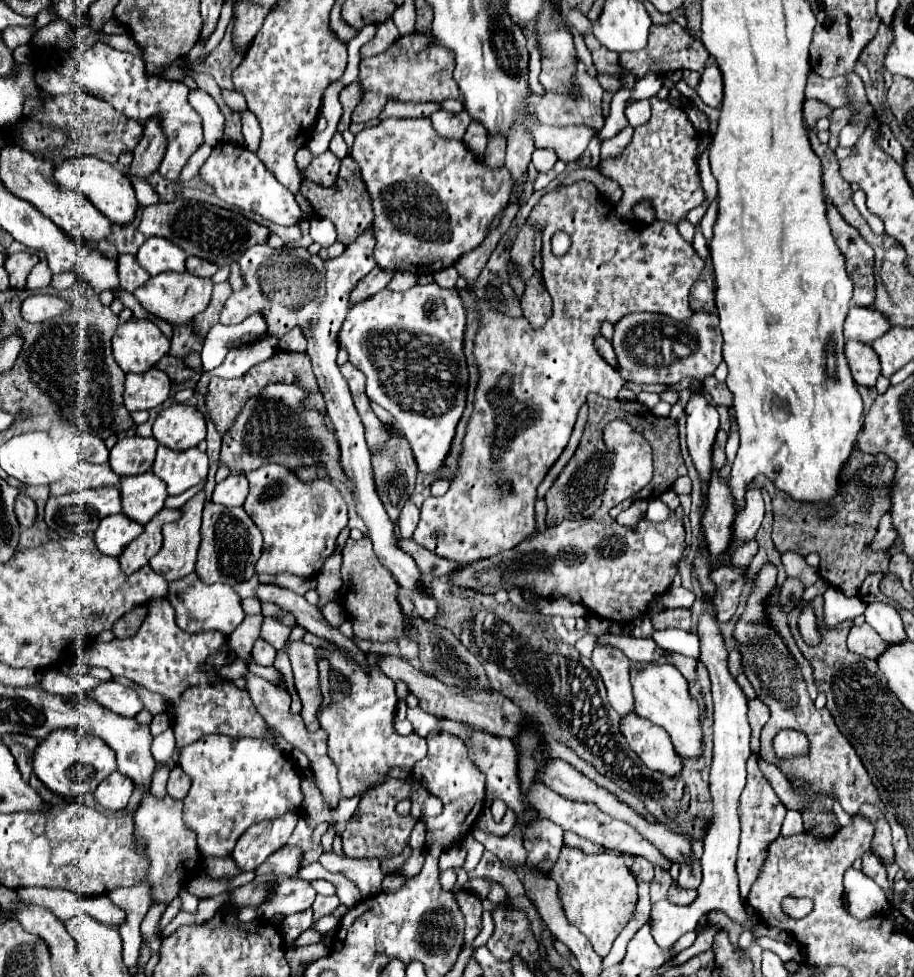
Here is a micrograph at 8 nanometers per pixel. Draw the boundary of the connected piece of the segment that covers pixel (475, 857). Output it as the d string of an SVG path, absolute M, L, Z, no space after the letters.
M471 832L460 839L460 844L467 850L466 860L462 867L469 873L479 863L485 847L473 838Z

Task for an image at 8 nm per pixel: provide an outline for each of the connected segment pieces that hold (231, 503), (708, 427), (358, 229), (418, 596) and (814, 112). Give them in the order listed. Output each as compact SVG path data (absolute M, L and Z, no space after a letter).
M230 475L220 481L212 493L212 501L224 507L240 507L248 495L248 481L244 475Z
M694 381L692 391L694 395L686 405L686 445L702 487L706 487L714 473L712 447L720 429L720 419L714 405L710 405L700 393L700 381Z
M302 147L298 149L296 153L296 165L298 165L298 171L302 175L302 195L312 203L314 207L314 213L318 217L326 217L334 223L336 231L338 231L338 241L344 243L344 245L350 245L350 241L354 241L374 219L374 211L372 211L372 199L370 199L370 193L366 189L366 183L362 181L362 175L360 175L360 167L354 163L354 159L350 155L346 155L342 161L340 161L340 171L338 171L338 179L332 187L322 187L322 185L316 185L312 181L306 179L306 167L310 165L312 161L312 155L310 155L310 149L308 147Z
M412 593L412 601L416 605L416 615L424 621L434 621L438 607L434 605L432 597L426 597L426 593Z
M806 99L804 101L804 119L810 125L810 129L814 129L818 119L830 117L830 115L832 115L832 107L828 107L826 103L816 101L816 99Z

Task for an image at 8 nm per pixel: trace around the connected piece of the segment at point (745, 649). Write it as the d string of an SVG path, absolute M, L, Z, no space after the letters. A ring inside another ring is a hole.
M768 563L760 571L760 575L756 579L756 589L748 597L746 611L738 619L736 631L734 631L734 635L738 639L738 649L742 653L744 673L748 677L748 681L752 683L756 695L770 707L770 719L764 725L762 737L760 737L760 741L762 741L760 753L766 761L780 767L780 771L784 775L806 777L806 781L810 781L810 785L814 785L814 789L818 789L820 793L826 793L826 795L836 791L840 805L848 815L858 813L862 803L880 805L882 799L878 797L878 791L876 791L870 775L866 773L862 761L854 753L854 747L850 747L846 737L842 737L842 733L838 733L838 727L834 725L834 719L830 717L830 713L826 709L814 707L814 703L808 697L800 669L796 667L784 641L766 623L766 611L764 611L762 601L770 595L774 585L776 585L776 567ZM782 729L796 729L796 731L808 735L808 753L802 757L792 757L792 759L776 757L772 741L774 741L774 735Z

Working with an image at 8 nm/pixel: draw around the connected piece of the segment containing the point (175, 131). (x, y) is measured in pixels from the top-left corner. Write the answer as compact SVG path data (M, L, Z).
M98 41L92 49L88 49L82 55L80 69L74 75L74 83L94 91L100 99L108 101L114 109L140 123L144 123L150 115L162 117L162 129L168 137L168 149L158 171L170 181L176 181L180 177L182 167L188 163L192 153L204 143L202 119L188 103L188 87L182 81L148 77L144 73L144 61L138 55L116 51L108 43Z

